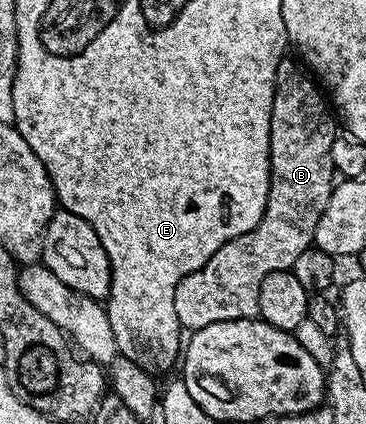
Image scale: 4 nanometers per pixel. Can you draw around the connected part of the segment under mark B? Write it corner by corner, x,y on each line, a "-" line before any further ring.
282,59
275,75
269,132
269,190
263,219
251,232
223,243
199,271
187,275
175,287
175,315
179,315
182,330
256,318
263,279
275,271
292,270
295,259
313,245
315,227
319,227
319,219
327,211
335,184
335,170
329,158
335,117
318,82
296,60
289,60

